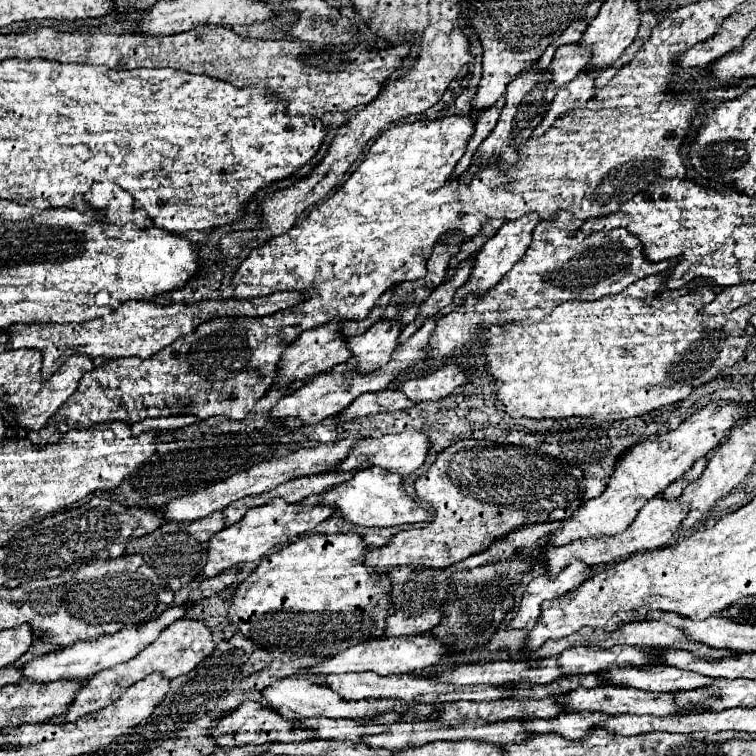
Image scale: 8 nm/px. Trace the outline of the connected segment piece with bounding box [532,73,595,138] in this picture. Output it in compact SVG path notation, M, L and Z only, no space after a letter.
M579 73L577 79L573 79L565 87L557 89L557 95L555 95L547 115L543 115L543 119L533 131L532 137L542 136L563 113L583 107L593 97L593 87L595 87L593 79L589 79L589 75L585 75L585 73Z

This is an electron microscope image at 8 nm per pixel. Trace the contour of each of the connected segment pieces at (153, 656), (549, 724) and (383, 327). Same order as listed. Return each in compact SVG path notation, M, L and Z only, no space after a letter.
M179 619L175 623L171 623L169 627L165 627L161 631L161 635L151 643L147 645L137 657L133 657L131 661L127 663L121 663L121 665L115 665L111 669L105 669L97 675L93 675L91 679L85 681L85 685L75 693L75 699L71 701L71 705L67 707L67 713L63 715L57 715L53 719L49 719L51 723L67 723L67 721L77 721L79 717L83 715L91 715L91 713L97 713L99 709L107 707L109 703L113 703L115 699L119 699L119 695L131 687L133 683L145 679L147 675L151 673L161 673L165 679L175 679L179 675L185 675L189 673L201 659L205 659L207 655L211 655L215 649L215 643L213 643L213 637L211 637L211 631L207 629L205 623L201 621L191 621L191 619Z
M561 713L553 719L523 719L523 729L527 727L531 733L547 733L555 731L567 739L581 739L599 723L603 723L607 715L593 715L593 713Z
M381 319L373 327L369 327L363 335L349 337L349 349L359 359L357 371L369 373L383 363L387 363L399 345L401 321L397 319Z

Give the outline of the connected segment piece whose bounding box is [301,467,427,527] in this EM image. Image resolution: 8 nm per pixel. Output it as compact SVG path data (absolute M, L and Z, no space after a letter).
M379 467L359 469L353 479L327 489L321 495L311 495L301 501L301 505L329 505L337 509L347 523L363 525L363 527L401 527L401 525L415 525L427 521L427 509L423 509L417 501L413 501L403 485L401 475L389 475Z

